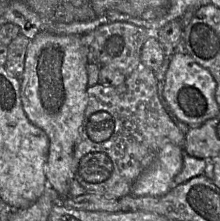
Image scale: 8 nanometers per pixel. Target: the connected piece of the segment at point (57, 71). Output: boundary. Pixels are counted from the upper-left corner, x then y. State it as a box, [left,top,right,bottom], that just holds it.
[20,32,88,200]

